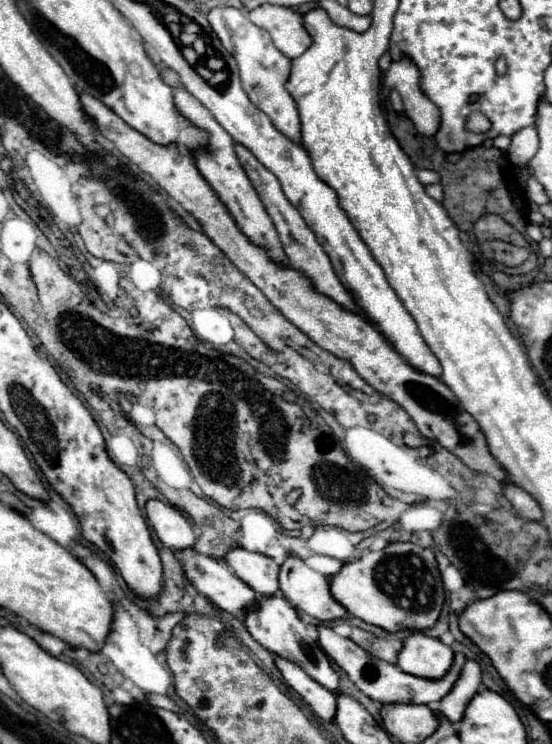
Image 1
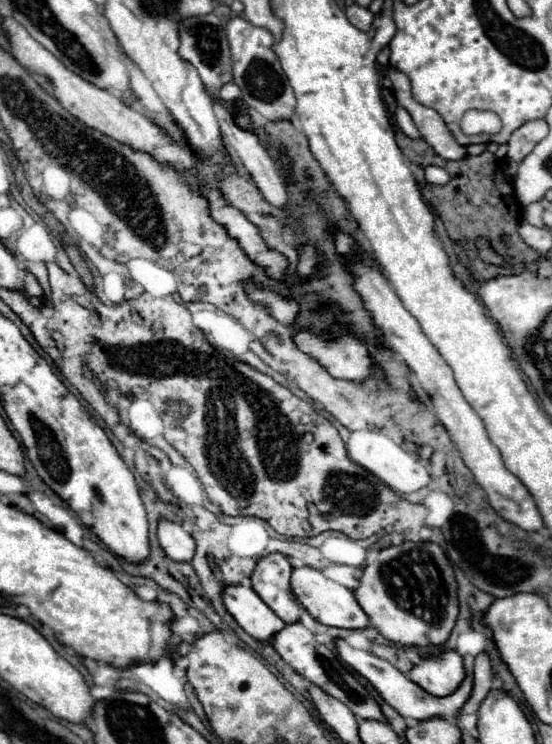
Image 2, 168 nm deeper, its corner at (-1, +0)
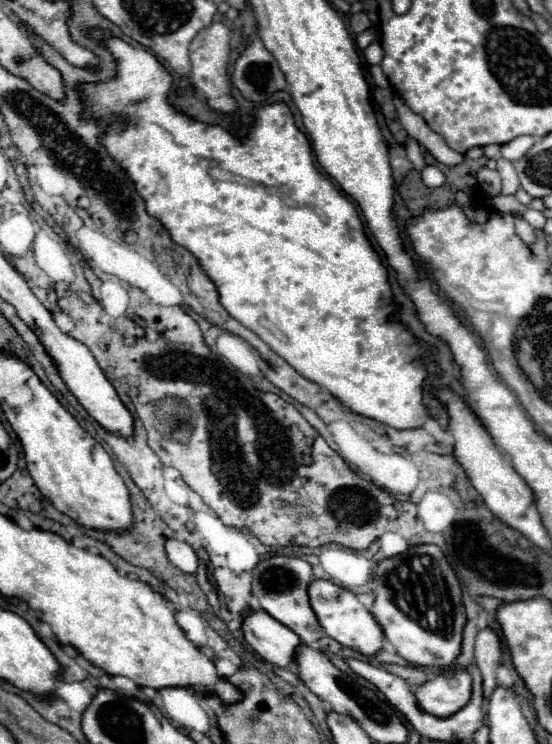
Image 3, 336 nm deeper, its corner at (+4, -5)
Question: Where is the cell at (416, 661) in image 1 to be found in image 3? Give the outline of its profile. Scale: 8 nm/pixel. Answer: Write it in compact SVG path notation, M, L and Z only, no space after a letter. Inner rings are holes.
M444 670L436 678L414 688L418 704L434 716L446 718L468 704L472 678L466 670Z

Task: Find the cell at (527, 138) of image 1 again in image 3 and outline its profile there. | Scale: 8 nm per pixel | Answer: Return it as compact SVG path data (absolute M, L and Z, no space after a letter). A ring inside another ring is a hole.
M518 136L518 138L514 138L502 146L502 158L516 162L532 148L532 144L534 144L532 136Z

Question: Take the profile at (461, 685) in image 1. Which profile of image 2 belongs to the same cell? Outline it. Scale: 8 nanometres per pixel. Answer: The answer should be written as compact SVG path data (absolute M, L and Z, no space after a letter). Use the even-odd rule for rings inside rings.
M479 653L475 657L475 685L473 685L473 695L465 703L461 713L475 713L481 705L481 701L487 697L487 693L493 687L493 671L491 671L491 661L487 653Z

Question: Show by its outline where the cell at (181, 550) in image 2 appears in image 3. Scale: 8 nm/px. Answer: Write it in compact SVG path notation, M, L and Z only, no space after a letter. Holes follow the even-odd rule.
M170 538L170 540L166 540L166 554L168 554L168 560L176 568L180 568L182 572L186 572L186 574L196 572L198 556L196 556L196 552L192 550L190 544L186 544L182 540L176 540L176 538Z

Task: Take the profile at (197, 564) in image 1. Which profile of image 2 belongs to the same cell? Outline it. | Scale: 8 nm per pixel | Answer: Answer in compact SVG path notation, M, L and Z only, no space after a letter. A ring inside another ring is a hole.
M227 587L223 601L227 611L255 641L273 641L273 635L277 635L285 627L285 623L249 587Z

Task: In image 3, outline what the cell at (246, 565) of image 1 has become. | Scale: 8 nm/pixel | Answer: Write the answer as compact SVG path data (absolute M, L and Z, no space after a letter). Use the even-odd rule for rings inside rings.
M272 556L272 558L262 560L254 568L254 582L252 582L252 592L258 598L262 610L268 612L272 618L276 618L280 624L288 626L294 634L298 634L304 644L312 644L324 636L324 630L318 624L316 614L310 608L308 594L306 594L306 588L312 580L314 580L312 568L306 560L288 558L288 556Z

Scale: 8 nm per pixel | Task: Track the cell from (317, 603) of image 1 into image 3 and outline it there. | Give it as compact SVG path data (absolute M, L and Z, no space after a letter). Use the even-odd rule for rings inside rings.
M312 580L310 588L308 588L308 598L310 598L310 606L318 618L318 624L324 628L326 636L334 638L336 642L340 642L342 646L348 648L356 648L358 652L372 656L382 648L382 628L378 626L378 622L374 620L374 616L366 610L366 606L362 606L356 596L346 590L340 588L336 584L332 584L330 580Z

